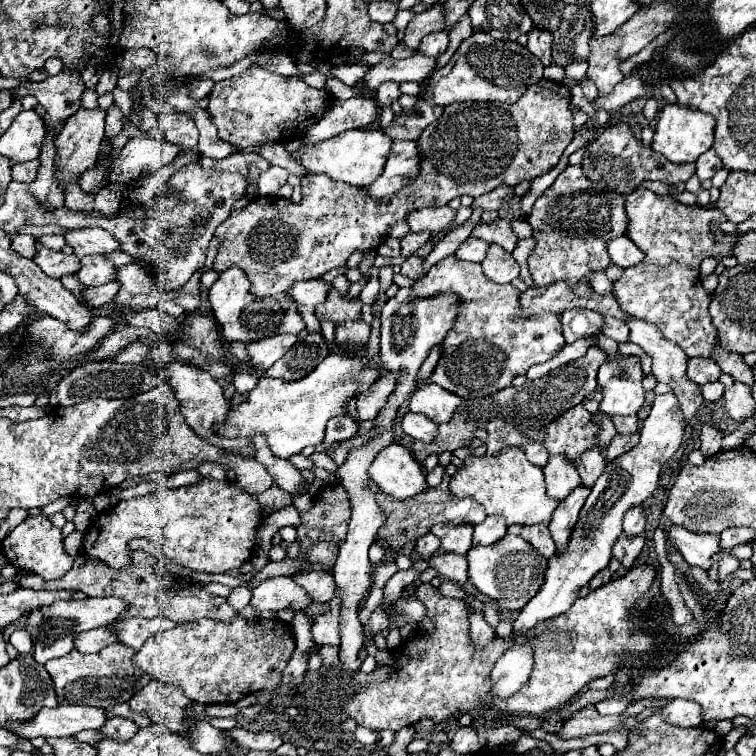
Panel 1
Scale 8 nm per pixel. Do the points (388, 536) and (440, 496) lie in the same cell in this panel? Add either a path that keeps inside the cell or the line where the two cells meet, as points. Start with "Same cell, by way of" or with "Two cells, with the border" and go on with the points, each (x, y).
Same cell, by way of (407, 507)

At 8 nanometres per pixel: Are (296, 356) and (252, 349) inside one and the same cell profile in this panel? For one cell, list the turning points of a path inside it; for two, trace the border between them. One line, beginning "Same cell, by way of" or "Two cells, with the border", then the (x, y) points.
Two cells, with the border (265, 373), (268, 368), (271, 368), (290, 350), (297, 340)

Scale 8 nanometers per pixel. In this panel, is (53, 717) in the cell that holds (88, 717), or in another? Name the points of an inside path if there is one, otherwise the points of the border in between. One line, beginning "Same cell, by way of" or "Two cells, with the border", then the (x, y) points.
Same cell, by way of (66, 722)

